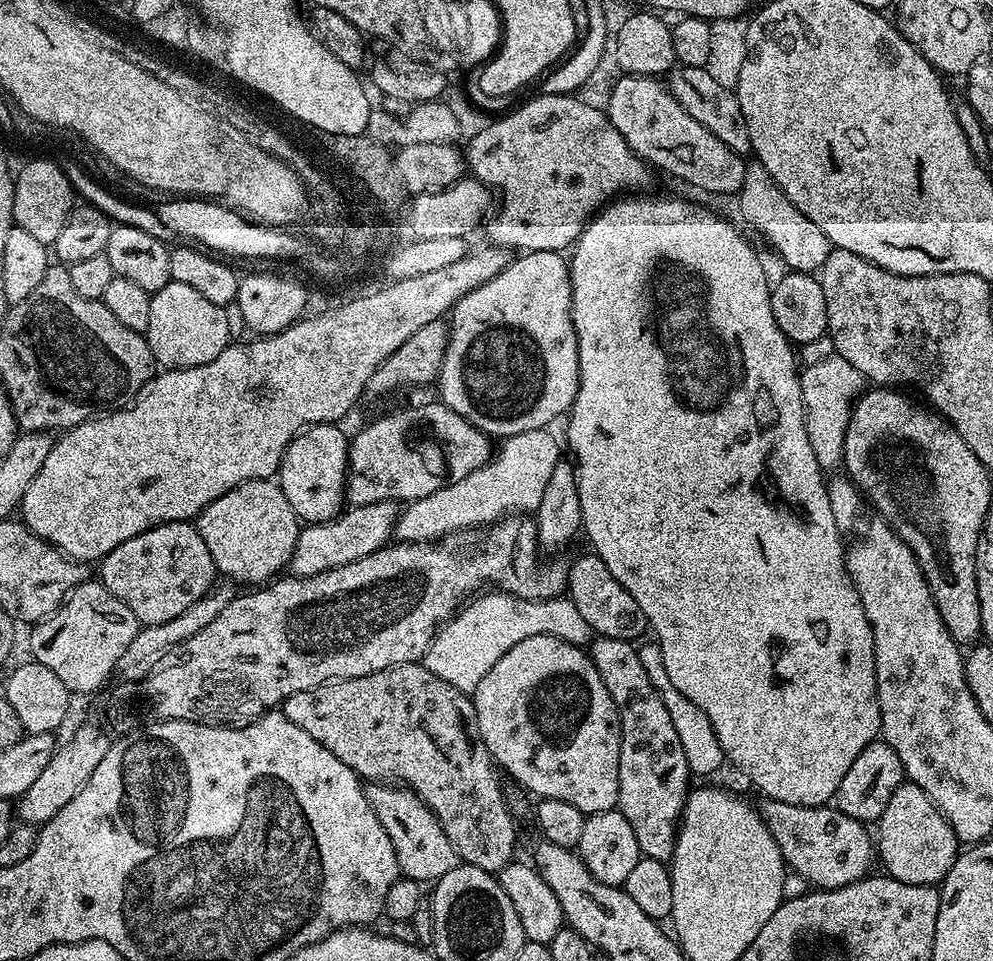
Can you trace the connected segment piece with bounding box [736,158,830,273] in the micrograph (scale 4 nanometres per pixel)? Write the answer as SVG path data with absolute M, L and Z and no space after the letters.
M754 158L745 165L736 202L743 220L764 236L787 265L787 269L806 273L820 269L830 251L826 234L822 234L822 230L786 198L785 192L774 182L774 178L771 178L770 172L762 166L760 160Z

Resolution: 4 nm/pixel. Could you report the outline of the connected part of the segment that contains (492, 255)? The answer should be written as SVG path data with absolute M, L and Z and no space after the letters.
M495 246L483 247L477 252L469 251L462 258L458 258L458 262L445 266L443 270L417 274L414 278L393 280L385 283L383 285L385 288L380 288L377 292L368 292L365 296L358 297L357 300L348 300L345 304L330 309L329 312L320 312L317 316L305 315L286 330L273 336L252 338L249 344L229 343L228 347L222 350L222 354L218 354L218 358L202 366L161 371L142 386L136 399L127 406L121 406L107 414L97 415L85 424L79 424L77 428L67 429L61 435L64 437L53 443L50 454L46 454L46 462L42 462L42 470L38 470L38 474L34 474L34 482L26 486L26 494L18 509L22 523L35 536L59 548L65 556L70 556L77 562L99 562L106 554L110 554L110 550L114 550L114 546L122 546L122 542L130 542L130 538L154 526L179 520L195 521L200 512L206 510L206 506L210 506L210 502L222 498L222 494L234 490L239 484L275 477L279 473L280 463L286 454L286 446L290 446L290 442L299 432L312 427L313 424L334 424L343 421L343 416L355 406L356 399L364 396L364 387L366 382L370 382L370 374L374 374L374 370L378 370L378 366L382 366L382 362L386 362L386 358L390 358L390 354L394 354L394 350L398 350L398 346L402 346L402 342L406 342L410 334L422 330L422 326L430 322L447 317L452 307L466 294L470 294L470 290L490 282L490 278L494 278L510 263L509 249Z

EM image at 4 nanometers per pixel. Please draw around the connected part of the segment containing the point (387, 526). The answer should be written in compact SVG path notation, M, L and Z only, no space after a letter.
M383 500L373 504L357 504L341 511L334 520L301 527L292 555L291 575L322 574L331 568L346 566L346 562L358 562L358 558L366 558L366 554L374 554L393 539L397 515L397 501Z

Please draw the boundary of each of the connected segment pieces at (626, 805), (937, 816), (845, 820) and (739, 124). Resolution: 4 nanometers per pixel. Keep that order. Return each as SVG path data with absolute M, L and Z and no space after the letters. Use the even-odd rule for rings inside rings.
M596 636L590 644L590 655L620 716L618 810L630 822L647 859L671 861L684 801L690 791L690 773L682 742L678 742L674 722L670 722L670 710L666 710L666 702L650 682L633 641Z
M911 782L902 783L894 790L886 810L880 815L878 827L879 863L881 860L883 871L898 882L939 885L962 851L950 822L946 822L930 797Z
M765 799L759 805L758 811L770 834L774 834L774 842L778 842L778 850L784 855L785 865L795 875L820 890L829 888L841 888L847 884L853 884L863 880L873 871L874 864L874 836L867 832L865 821L855 820L846 814L842 814L835 806L815 808L814 806L790 806L790 802L778 802Z
M673 67L666 76L667 90L671 96L678 98L678 102L686 110L686 114L694 118L694 122L702 122L702 126L706 126L706 130L710 130L710 134L714 134L718 142L726 142L730 150L734 150L739 156L747 157L752 152L752 143L746 118L742 114L742 106L735 91L729 85L727 88L714 73L708 71L707 67Z

